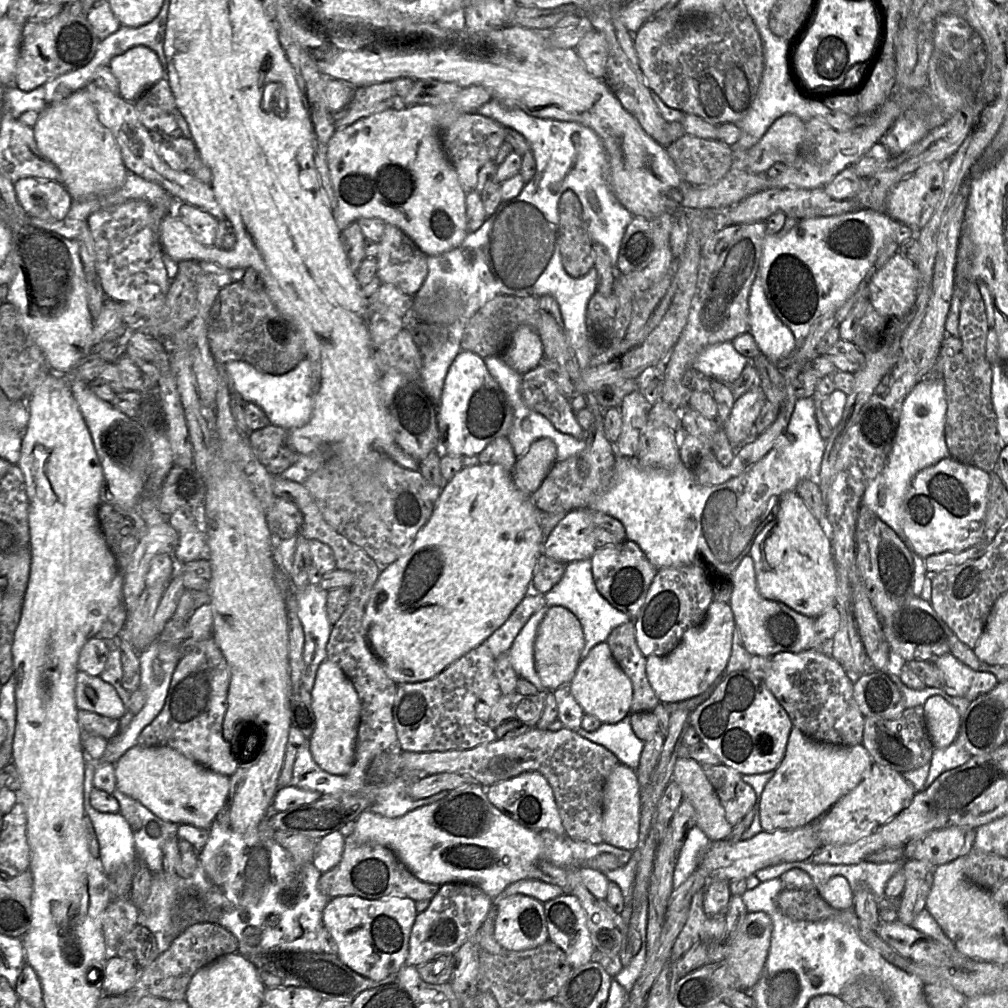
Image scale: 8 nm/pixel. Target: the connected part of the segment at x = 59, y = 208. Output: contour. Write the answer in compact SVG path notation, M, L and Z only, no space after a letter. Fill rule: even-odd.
M26 177L13 185L17 201L32 218L62 220L73 202L65 186L54 180Z

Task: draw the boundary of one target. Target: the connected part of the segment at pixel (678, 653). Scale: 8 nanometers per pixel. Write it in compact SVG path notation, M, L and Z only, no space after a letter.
M713 601L703 622L689 628L667 656L646 658L646 674L651 687L663 704L682 702L706 691L727 666L732 649L735 619L728 604Z

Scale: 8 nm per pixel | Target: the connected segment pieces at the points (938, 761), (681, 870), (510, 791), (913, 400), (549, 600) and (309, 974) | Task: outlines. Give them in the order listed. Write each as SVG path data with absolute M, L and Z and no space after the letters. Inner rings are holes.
M957 741L945 748L934 748L925 788L942 773L966 763L972 755Z
M694 826L689 830L680 855L675 862L672 881L674 890L697 868L700 857L710 843L709 838L698 826Z
M528 771L518 776L485 787L488 800L502 813L526 828L534 831L549 830L559 836L567 836L548 780L537 771Z
M925 377L905 398L886 465L868 485L862 498L862 505L892 528L910 550L914 563L913 593L927 602L931 600L931 577L926 573L925 559L913 552L912 545L904 534L904 499L919 471L950 457L945 439L946 412L947 400L942 377Z
M592 560L569 563L559 583L544 596L548 607L561 606L571 611L579 620L585 639L581 661L597 644L606 642L611 632L618 626L631 621L631 617L614 608L597 590L592 573Z
M274 951L249 960L257 969L266 988L305 987L315 991L323 1000L354 1000L364 990L390 982L394 976L381 981L364 977L346 966L336 954L312 951Z

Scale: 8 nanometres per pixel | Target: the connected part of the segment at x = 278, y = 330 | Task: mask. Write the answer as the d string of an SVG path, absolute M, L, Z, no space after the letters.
M234 281L219 293L220 311L210 323L208 345L218 365L243 360L259 370L281 375L306 358L304 340L291 322L270 299L265 289L251 290L242 282Z

